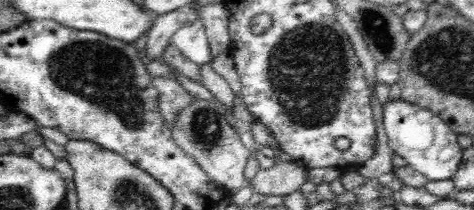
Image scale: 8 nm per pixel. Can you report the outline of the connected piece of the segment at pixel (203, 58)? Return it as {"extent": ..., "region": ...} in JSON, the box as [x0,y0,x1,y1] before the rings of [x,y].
{"extent":[170,19,212,65],"region":[[[200,19],[180,27],[170,37],[170,41],[179,49],[181,55],[184,55],[184,57],[196,63],[196,65],[202,65],[202,63],[212,59],[208,38]]]}

